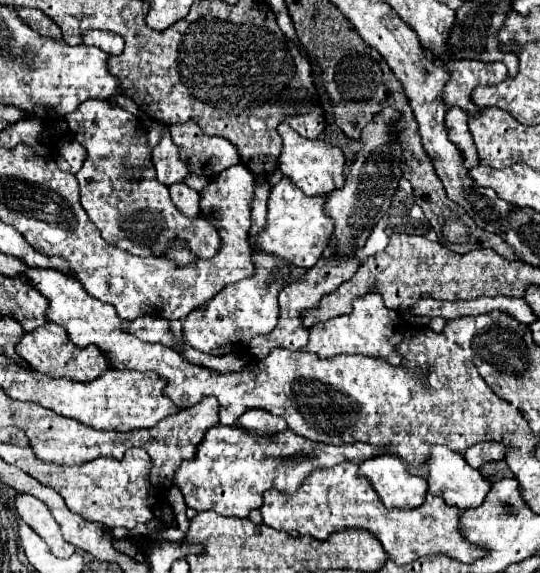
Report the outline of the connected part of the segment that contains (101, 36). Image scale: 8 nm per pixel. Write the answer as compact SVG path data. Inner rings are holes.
M87 31L83 35L83 43L103 49L107 55L119 55L123 51L121 35L107 33L107 31Z

